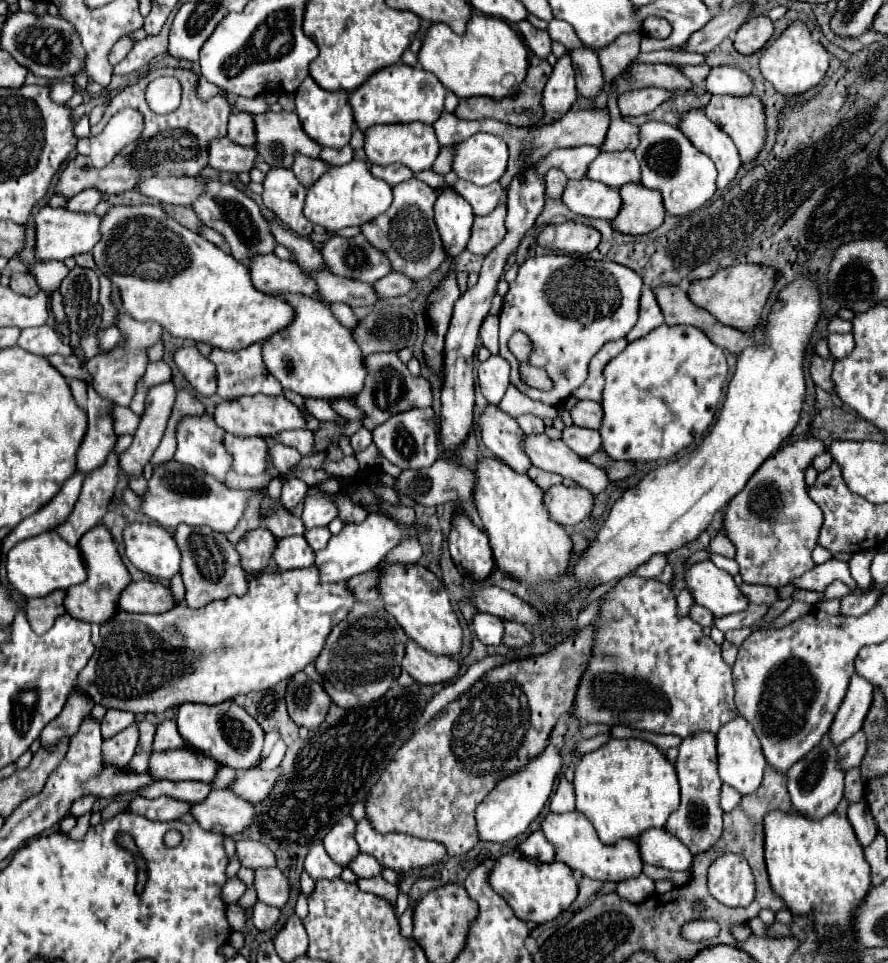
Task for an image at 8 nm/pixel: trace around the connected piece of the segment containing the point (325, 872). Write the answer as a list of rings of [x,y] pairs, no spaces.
[[[316,842],[316,846],[312,846],[312,850],[308,850],[304,868],[312,876],[312,880],[338,878],[342,872],[342,866],[336,866],[336,862],[332,862],[332,858],[328,858],[328,852],[324,850],[322,842]]]

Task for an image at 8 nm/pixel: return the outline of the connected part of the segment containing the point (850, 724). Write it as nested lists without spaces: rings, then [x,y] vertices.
[[[860,674],[850,678],[846,698],[830,726],[830,738],[834,744],[842,744],[846,738],[856,734],[862,728],[862,722],[872,704],[872,684]]]

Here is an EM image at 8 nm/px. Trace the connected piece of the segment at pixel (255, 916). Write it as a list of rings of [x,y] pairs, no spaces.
[[[256,902],[252,906],[252,914],[250,914],[250,922],[258,928],[258,930],[266,930],[272,928],[280,918],[280,910],[274,906],[268,906],[264,902]]]

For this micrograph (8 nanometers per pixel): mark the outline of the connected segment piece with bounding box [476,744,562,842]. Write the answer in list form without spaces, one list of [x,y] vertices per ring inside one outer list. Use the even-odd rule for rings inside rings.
[[[548,744],[544,754],[534,758],[526,768],[516,770],[512,774],[512,778],[508,776],[502,782],[498,782],[498,786],[476,808],[478,838],[482,842],[508,842],[508,840],[524,834],[526,828],[530,826],[530,822],[536,820],[536,816],[548,802],[560,766],[562,766],[560,752],[552,744]]]

